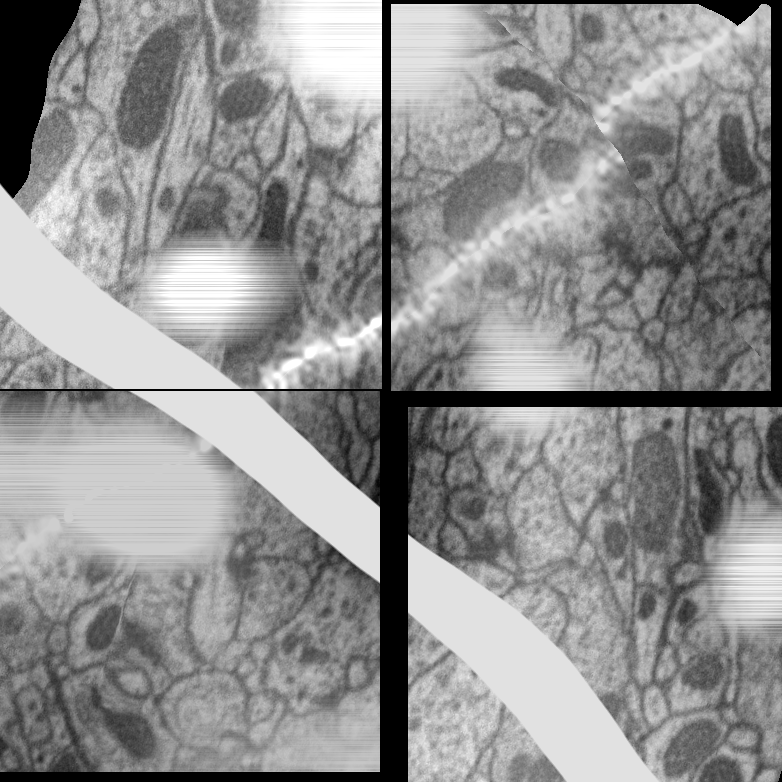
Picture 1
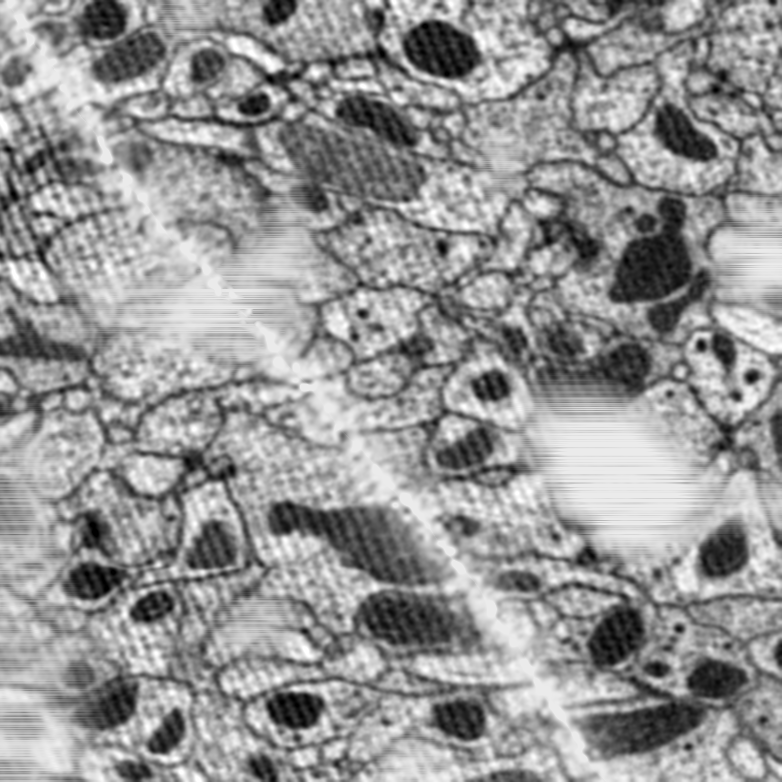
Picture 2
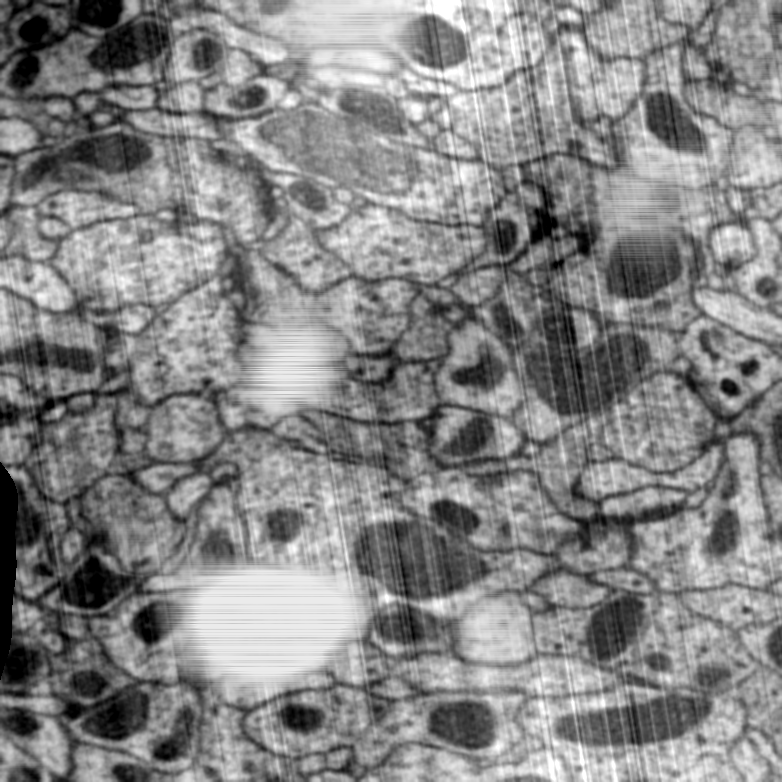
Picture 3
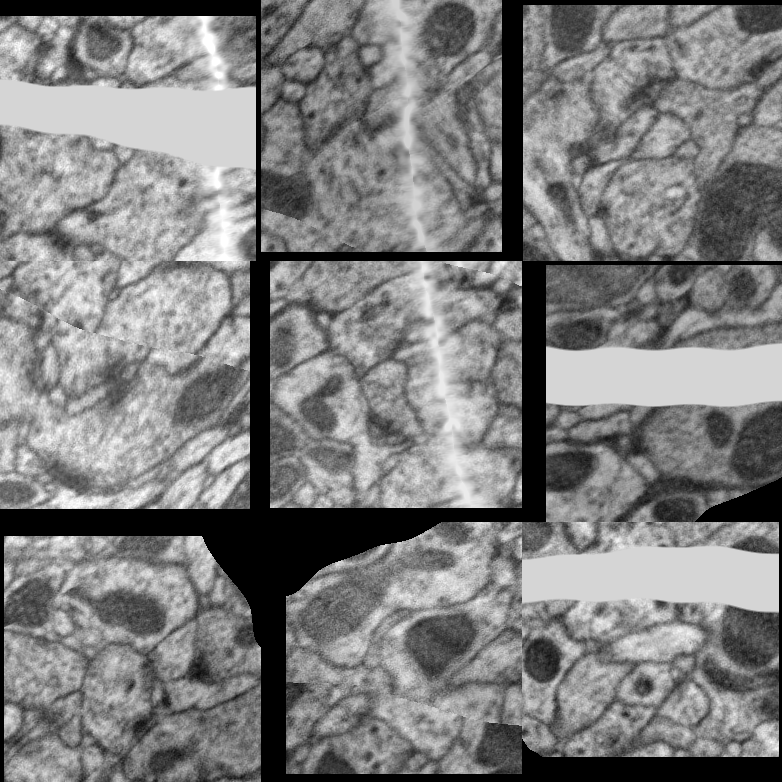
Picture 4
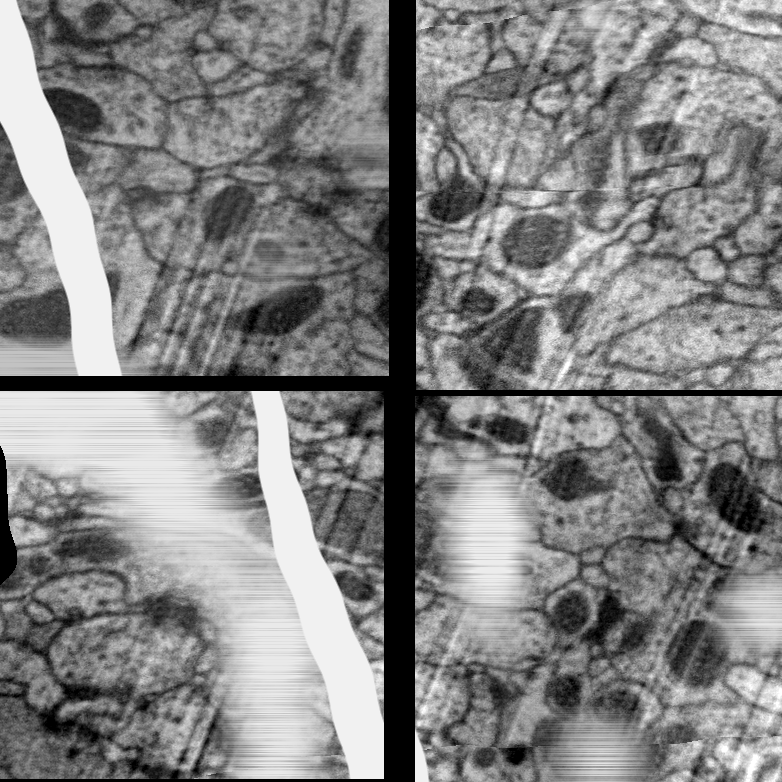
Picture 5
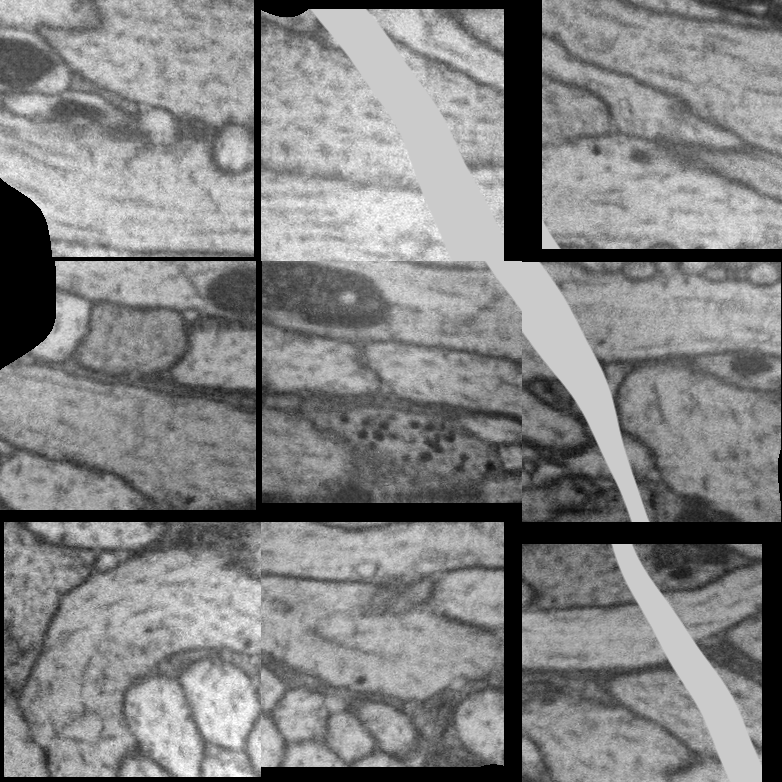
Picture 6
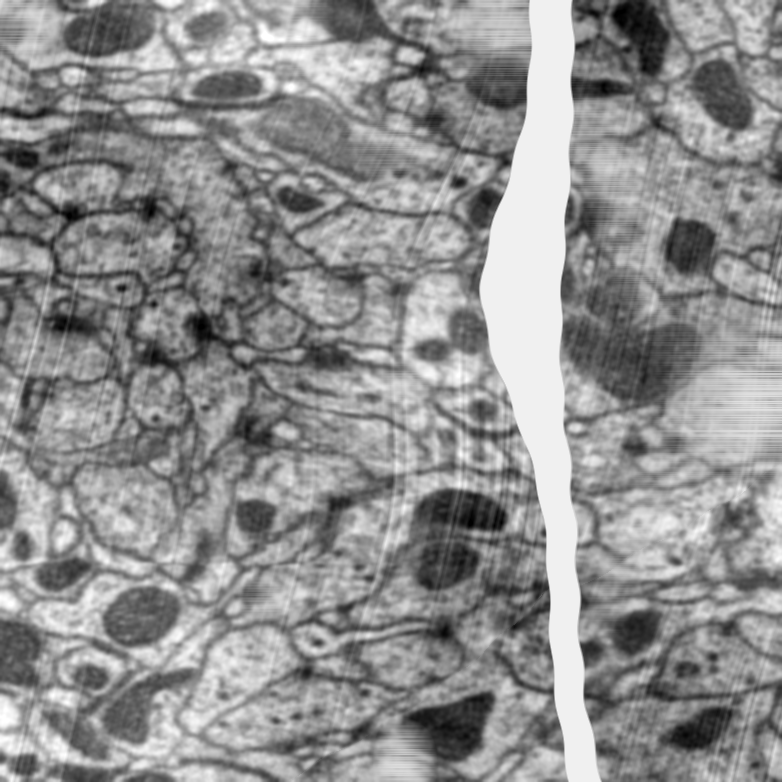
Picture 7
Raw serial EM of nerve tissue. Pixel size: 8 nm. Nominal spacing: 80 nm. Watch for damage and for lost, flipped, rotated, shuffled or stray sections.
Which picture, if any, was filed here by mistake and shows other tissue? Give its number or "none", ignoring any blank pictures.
6

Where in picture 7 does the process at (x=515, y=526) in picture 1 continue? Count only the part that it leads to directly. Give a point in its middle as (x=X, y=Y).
(x=280, y=252)

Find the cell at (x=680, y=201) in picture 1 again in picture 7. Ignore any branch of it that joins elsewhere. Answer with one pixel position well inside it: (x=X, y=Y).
(x=507, y=100)

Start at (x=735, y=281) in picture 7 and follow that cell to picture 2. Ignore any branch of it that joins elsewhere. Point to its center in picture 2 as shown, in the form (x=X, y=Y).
(x=775, y=337)

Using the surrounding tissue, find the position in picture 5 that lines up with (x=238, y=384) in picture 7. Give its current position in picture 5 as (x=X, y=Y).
(x=656, y=9)

